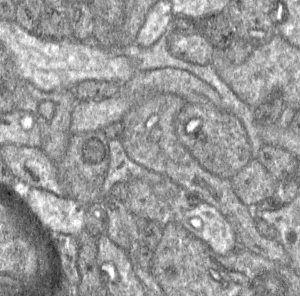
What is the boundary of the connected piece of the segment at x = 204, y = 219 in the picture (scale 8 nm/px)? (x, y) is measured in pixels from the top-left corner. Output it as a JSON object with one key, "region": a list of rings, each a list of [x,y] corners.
{"region":[[[205,202],[189,208],[180,224],[218,255],[225,256],[238,249],[233,226],[219,210]]]}

